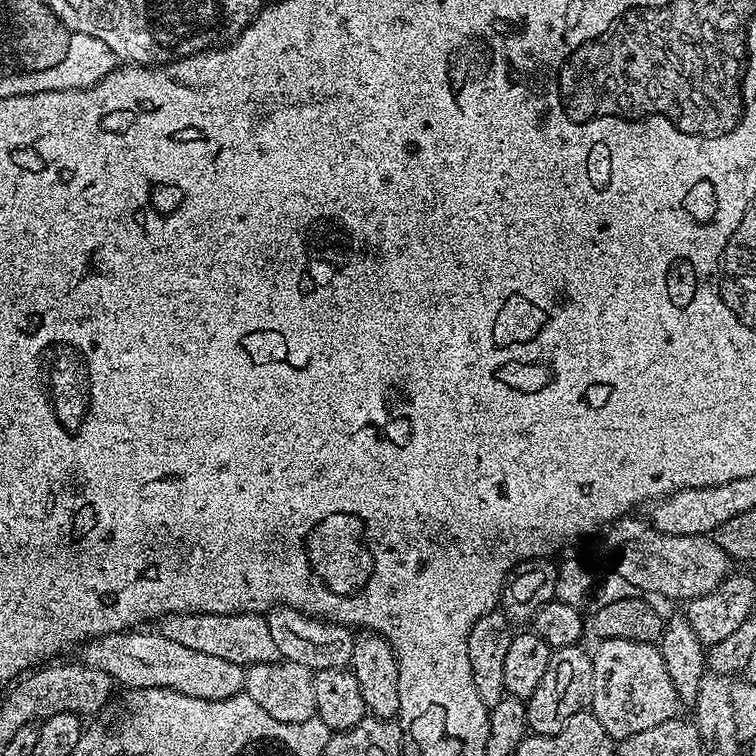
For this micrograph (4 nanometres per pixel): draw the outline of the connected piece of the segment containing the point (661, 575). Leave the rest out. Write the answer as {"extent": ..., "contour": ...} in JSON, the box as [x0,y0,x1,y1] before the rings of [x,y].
{"extent":[602,518,730,602],"contour":[[[621,518],[612,521],[611,524],[607,525],[603,529],[602,537],[604,536],[604,552],[608,555],[611,571],[617,572],[622,578],[626,578],[626,582],[630,582],[630,586],[634,586],[637,593],[648,594],[646,592],[653,592],[656,596],[665,596],[668,600],[681,600],[681,602],[687,602],[698,598],[702,594],[710,594],[718,587],[724,579],[730,575],[730,557],[728,553],[722,550],[722,546],[716,544],[715,539],[711,535],[706,536],[691,536],[690,534],[662,534],[662,530],[652,527],[651,523],[647,519],[644,520],[632,520],[636,518]]]}

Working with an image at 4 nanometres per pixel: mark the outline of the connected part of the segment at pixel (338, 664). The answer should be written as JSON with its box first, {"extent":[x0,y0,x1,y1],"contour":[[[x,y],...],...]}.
{"extent":[267,606,356,673],"contour":[[[277,606],[267,613],[270,634],[274,637],[274,646],[283,659],[298,662],[313,673],[335,668],[348,668],[352,663],[356,636],[346,624],[336,624],[332,620],[321,620],[319,616],[310,616],[297,608]]]}

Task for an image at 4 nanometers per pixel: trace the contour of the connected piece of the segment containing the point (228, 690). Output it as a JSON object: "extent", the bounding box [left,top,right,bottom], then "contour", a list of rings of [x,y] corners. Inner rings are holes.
{"extent":[79,630,245,700],"contour":[[[125,630],[96,636],[79,645],[79,663],[94,670],[102,670],[117,685],[125,684],[125,689],[169,688],[183,696],[203,700],[225,700],[244,692],[245,665],[226,662],[211,654],[190,650],[157,631]]]}

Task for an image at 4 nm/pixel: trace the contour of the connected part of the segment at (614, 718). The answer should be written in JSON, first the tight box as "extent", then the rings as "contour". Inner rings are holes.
{"extent":[590,638,681,742],"contour":[[[614,638],[600,640],[596,645],[596,652],[591,653],[594,690],[590,711],[596,715],[598,722],[602,722],[602,730],[609,741],[619,742],[634,734],[642,734],[642,730],[650,730],[658,726],[658,722],[666,722],[677,715],[676,708],[681,707],[681,702],[674,690],[674,682],[670,682],[666,662],[662,662],[662,654],[655,643]]]}

